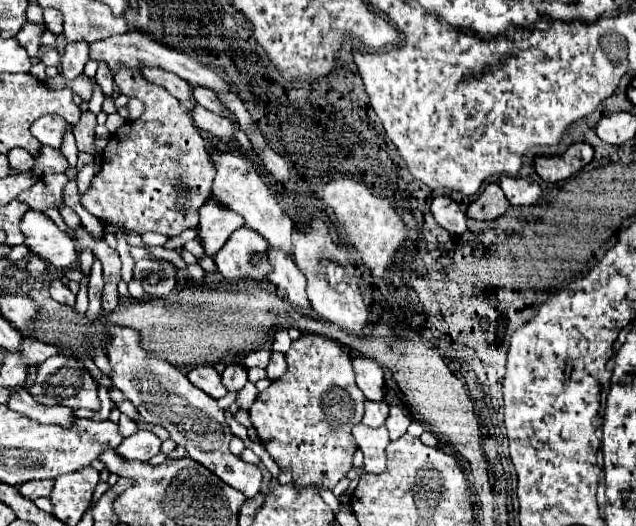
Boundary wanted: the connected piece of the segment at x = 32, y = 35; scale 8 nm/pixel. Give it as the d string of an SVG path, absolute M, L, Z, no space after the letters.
M26 22L22 26L22 30L16 34L18 44L28 52L30 58L38 54L38 50L40 50L40 36L42 36L44 30L46 30L44 24L30 24L30 22Z

